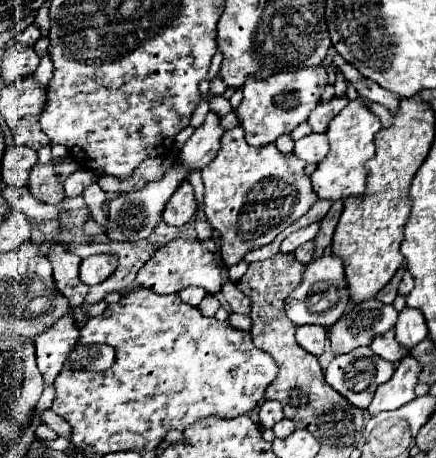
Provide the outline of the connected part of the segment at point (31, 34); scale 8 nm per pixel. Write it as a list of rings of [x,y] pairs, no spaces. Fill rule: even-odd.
[[[30,25],[26,27],[20,35],[18,35],[18,43],[16,47],[18,49],[24,49],[24,47],[34,47],[34,43],[40,39],[40,31],[36,29],[36,25]]]

